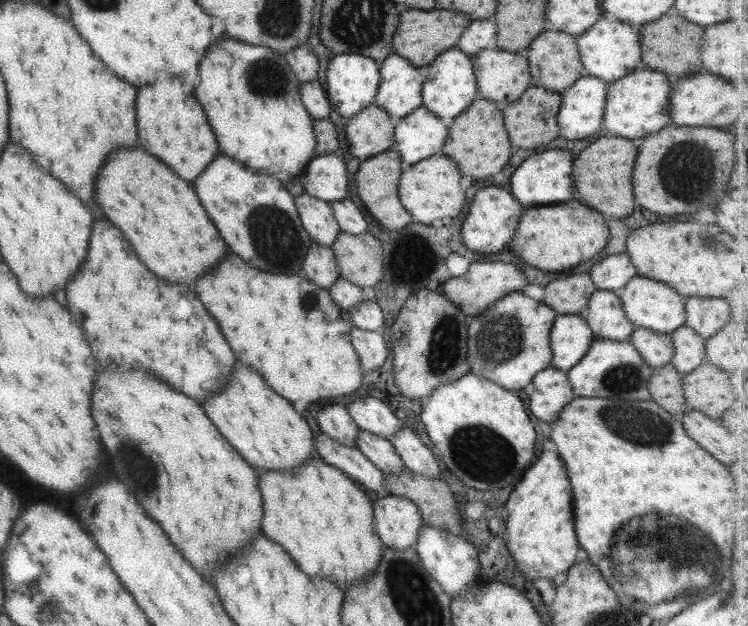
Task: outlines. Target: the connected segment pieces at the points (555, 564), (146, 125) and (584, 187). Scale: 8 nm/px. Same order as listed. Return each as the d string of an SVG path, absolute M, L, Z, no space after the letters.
M543 450L537 462L523 474L519 484L513 488L505 502L507 510L506 548L521 576L527 580L552 579L555 574L569 570L579 550L573 532L571 514L571 486L565 476L561 458L553 452Z
M157 74L157 80L153 84L137 88L135 114L137 146L161 160L181 180L193 182L219 152L203 110L199 108L195 98L183 94L179 78L171 74Z
M604 136L587 145L573 160L573 198L611 218L623 218L633 212L631 174L637 154L637 142L621 137Z

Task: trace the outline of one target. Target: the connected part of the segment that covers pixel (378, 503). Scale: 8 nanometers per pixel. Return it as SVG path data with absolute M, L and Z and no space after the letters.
M391 495L373 497L372 509L373 530L385 546L414 550L422 518L410 500Z

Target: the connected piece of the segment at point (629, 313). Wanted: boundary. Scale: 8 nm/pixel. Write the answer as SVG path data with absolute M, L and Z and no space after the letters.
M634 277L618 291L625 318L636 327L643 327L661 334L671 334L685 322L683 298L677 291L662 282L644 277Z

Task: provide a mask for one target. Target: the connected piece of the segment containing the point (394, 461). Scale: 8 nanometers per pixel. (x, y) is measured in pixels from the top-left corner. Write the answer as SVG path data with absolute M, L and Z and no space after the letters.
M357 428L355 446L384 475L399 474L401 468L404 468L403 461L393 445L377 434L371 434L371 432Z

